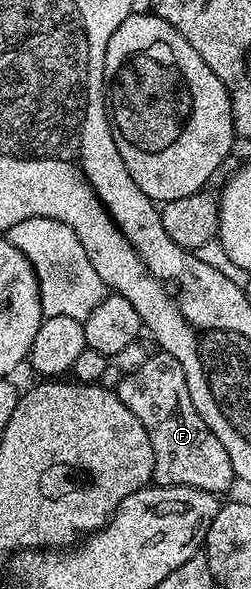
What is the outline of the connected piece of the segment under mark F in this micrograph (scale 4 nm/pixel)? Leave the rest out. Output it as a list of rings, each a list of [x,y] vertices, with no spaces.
[[[154,352],[151,358],[144,359],[131,374],[119,380],[116,393],[148,432],[154,453],[153,485],[187,486],[215,496],[222,496],[230,485],[235,485],[232,460],[228,460],[224,444],[216,440],[200,412],[196,412],[192,396],[188,396],[184,368],[171,354]]]

